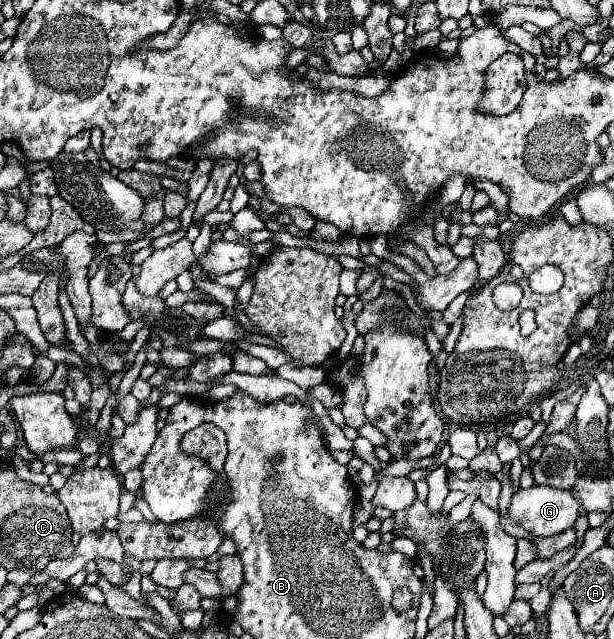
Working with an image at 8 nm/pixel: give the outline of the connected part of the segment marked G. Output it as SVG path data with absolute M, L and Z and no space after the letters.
M532 485L530 489L518 489L512 495L512 503L506 511L508 519L520 527L524 527L528 533L534 537L550 537L558 535L560 531L574 527L576 519L580 513L580 501L572 491L566 489L554 489L554 487L544 487L544 485Z

